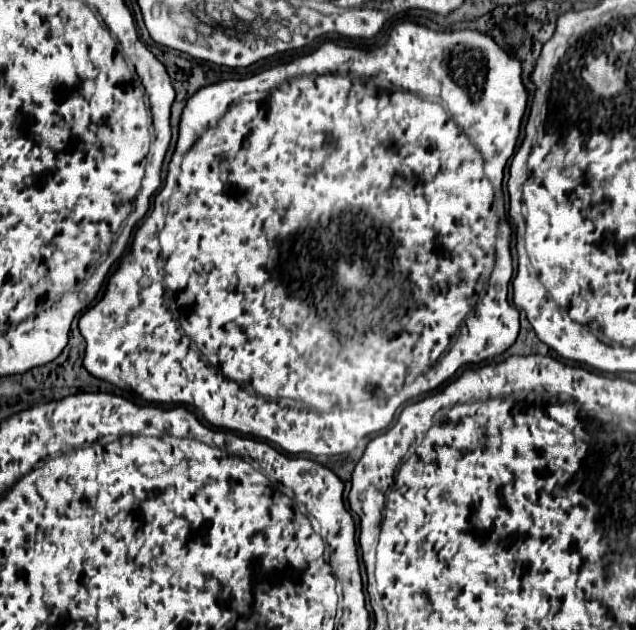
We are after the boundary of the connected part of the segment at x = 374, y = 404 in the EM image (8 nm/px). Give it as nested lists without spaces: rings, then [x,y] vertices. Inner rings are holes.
[[[413,22],[397,24],[389,42],[373,52],[326,41],[317,52],[297,58],[291,64],[246,79],[230,79],[201,88],[187,100],[175,152],[168,166],[167,176],[171,166],[179,166],[177,184],[173,190],[165,188],[157,196],[155,212],[143,220],[135,234],[133,250],[121,260],[117,272],[109,278],[103,298],[87,308],[79,318],[79,330],[87,342],[83,362],[87,372],[117,388],[131,388],[147,402],[193,406],[217,428],[275,442],[291,454],[335,456],[351,452],[361,438],[387,428],[395,410],[405,400],[435,390],[459,368],[499,356],[515,342],[519,334],[519,310],[507,300],[507,284],[513,274],[511,226],[505,216],[503,192],[499,188],[495,198],[495,190],[502,183],[503,166],[515,150],[525,108],[527,92],[521,82],[521,64],[501,50],[493,38],[473,30],[435,32]],[[249,92],[271,94],[263,100],[245,100],[245,94]],[[363,292],[365,298],[371,296],[377,302],[381,302],[383,296],[383,306],[377,306],[383,314],[377,312],[375,320],[365,320],[365,308],[369,308],[369,304],[351,304],[351,300],[363,302]],[[343,306],[345,328],[339,330],[339,324],[343,324],[339,318]],[[383,322],[399,324],[399,328],[391,326],[391,332],[385,332]]]

